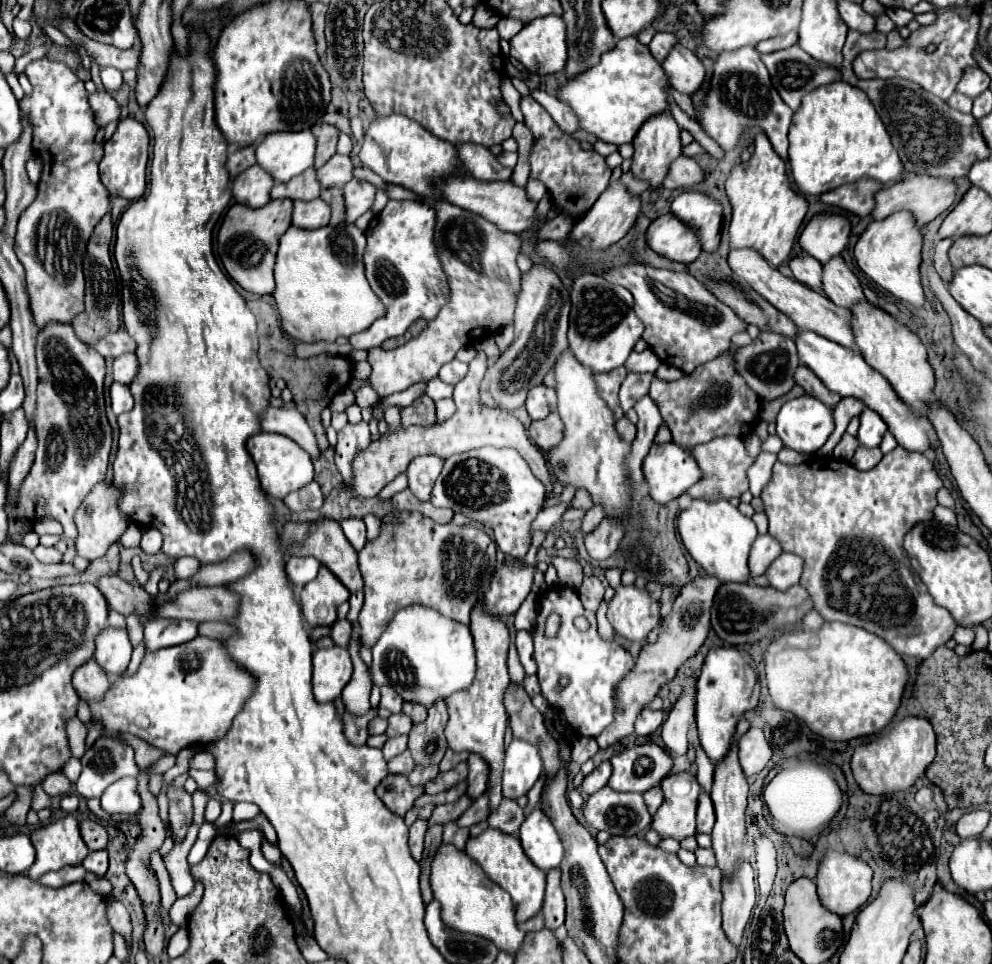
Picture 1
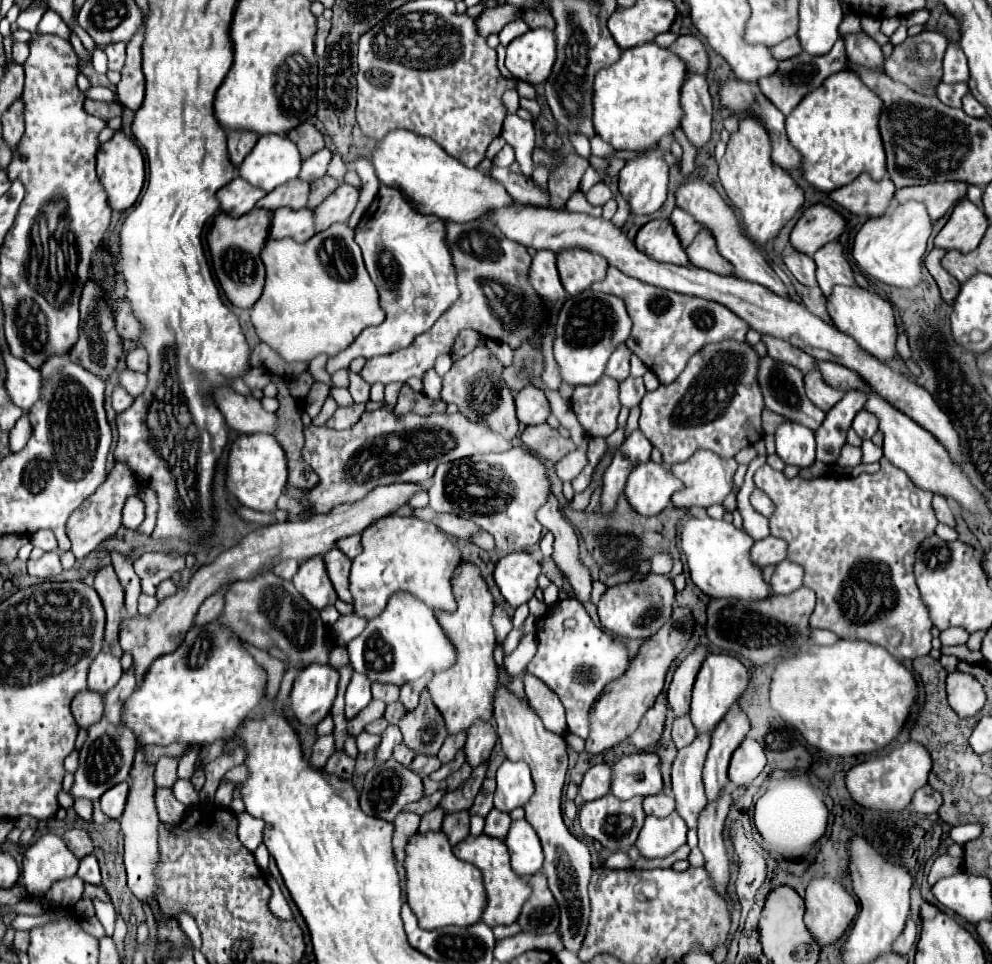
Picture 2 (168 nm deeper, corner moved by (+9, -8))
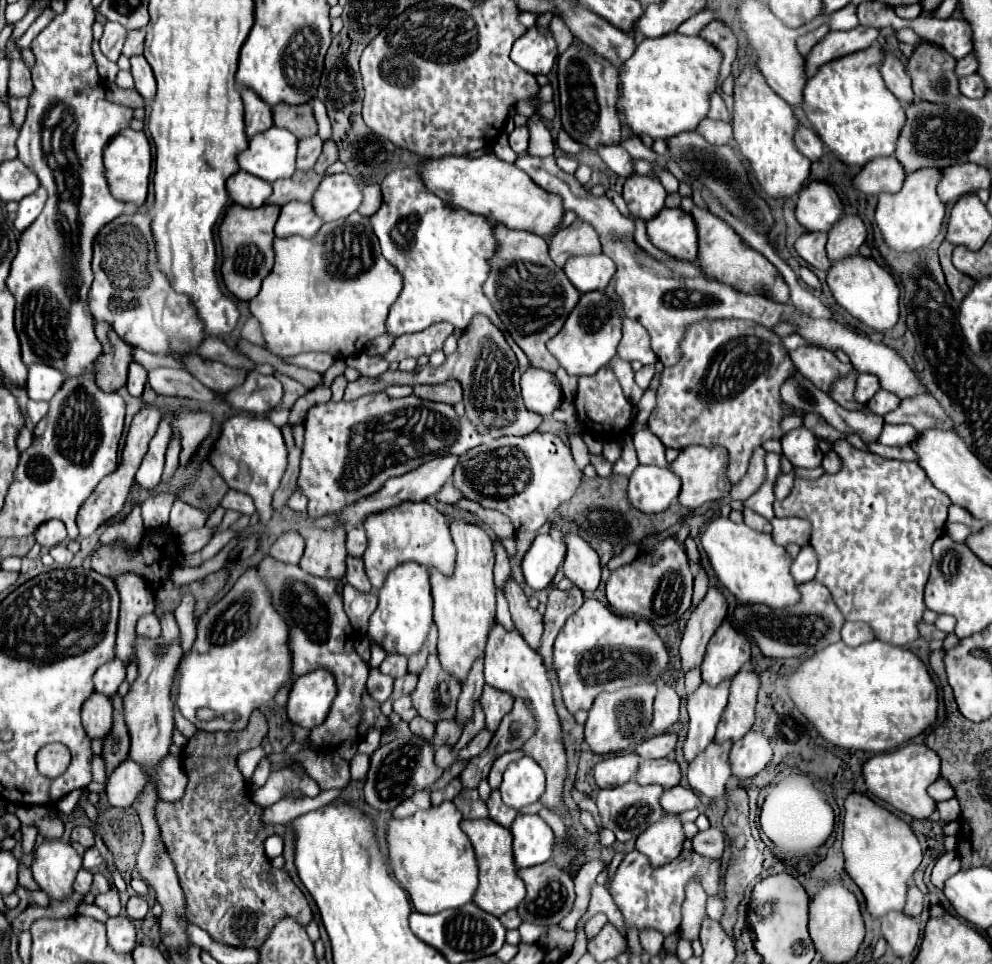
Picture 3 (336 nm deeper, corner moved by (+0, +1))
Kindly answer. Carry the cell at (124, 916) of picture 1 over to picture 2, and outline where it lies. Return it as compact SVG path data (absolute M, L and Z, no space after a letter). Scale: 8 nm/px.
M85 884L85 892L83 892L83 898L99 898L103 902L111 902L107 892L101 888L101 886L91 886L91 884Z

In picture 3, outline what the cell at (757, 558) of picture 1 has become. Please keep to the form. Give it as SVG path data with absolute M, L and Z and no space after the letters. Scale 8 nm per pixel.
M774 517L770 523L774 527L772 537L782 547L786 547L788 543L806 545L808 539L810 539L810 523L808 523L808 519L800 519L800 517L778 519L778 517Z

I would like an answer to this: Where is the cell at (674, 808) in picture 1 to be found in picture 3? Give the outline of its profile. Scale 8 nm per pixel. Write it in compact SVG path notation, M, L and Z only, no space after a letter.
M664 813L658 823L648 827L636 839L636 849L650 859L652 867L662 867L680 855L684 839L686 835L678 817Z

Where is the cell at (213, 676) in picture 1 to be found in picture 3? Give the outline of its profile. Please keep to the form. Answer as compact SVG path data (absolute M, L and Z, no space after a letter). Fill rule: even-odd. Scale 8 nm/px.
M250 567L244 571L244 575L234 583L234 587L210 609L200 617L198 621L198 637L194 641L194 647L180 663L180 695L176 699L178 709L182 715L194 723L198 729L204 731L236 731L244 729L248 723L248 717L254 709L264 707L274 699L278 689L290 681L292 677L292 653L288 647L288 625L280 615L276 615L276 609L272 603L268 603L268 591L264 591L264 583L260 583L260 575L256 575L256 567ZM210 707L216 713L228 713L236 711L240 719L236 723L228 723L222 717L216 717L212 721L200 721L196 717L196 709Z

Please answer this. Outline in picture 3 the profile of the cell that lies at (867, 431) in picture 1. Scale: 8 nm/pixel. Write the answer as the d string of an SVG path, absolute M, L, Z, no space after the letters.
M876 391L876 395L868 401L868 409L876 415L886 415L890 411L894 411L896 407L900 405L900 397L898 395L892 395L890 391Z

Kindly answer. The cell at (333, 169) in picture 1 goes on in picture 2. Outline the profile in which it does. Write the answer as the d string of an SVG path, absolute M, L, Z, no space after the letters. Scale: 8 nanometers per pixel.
M327 148L315 152L311 158L303 160L303 166L301 166L301 174L299 174L299 178L305 180L305 182L315 182L315 180L323 178L323 176L327 174L327 166L329 166L331 158L333 158L333 152L327 150Z

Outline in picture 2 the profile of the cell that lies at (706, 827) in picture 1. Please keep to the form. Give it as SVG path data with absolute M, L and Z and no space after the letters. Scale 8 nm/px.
M709 734L697 736L693 744L681 748L673 762L673 794L677 800L677 812L687 822L689 828L697 828L699 814L703 812L707 798L703 792L701 770L705 764L705 754L709 750Z

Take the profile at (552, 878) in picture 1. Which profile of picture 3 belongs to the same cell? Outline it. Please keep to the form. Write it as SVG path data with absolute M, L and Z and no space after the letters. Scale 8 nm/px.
M546 861L528 869L518 869L518 877L526 883L526 897L516 909L522 921L536 925L558 925L574 905L574 883L568 871L560 871L556 863Z

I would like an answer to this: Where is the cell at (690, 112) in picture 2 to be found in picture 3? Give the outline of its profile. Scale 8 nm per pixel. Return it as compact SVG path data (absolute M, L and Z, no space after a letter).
M714 93L712 99L710 99L710 113L708 113L708 117L710 119L720 119L720 121L726 121L726 123L732 121L732 115L726 109L726 105L724 105L724 101L722 101L722 97L718 93Z

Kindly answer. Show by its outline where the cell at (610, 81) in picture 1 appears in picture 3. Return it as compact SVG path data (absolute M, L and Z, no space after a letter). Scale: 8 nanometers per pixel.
M672 33L656 39L642 39L636 47L636 53L622 67L620 73L622 95L618 99L618 111L636 135L648 133L652 139L668 139L684 131L694 131L698 123L708 115L710 95L716 93L718 87L720 63L722 63L720 51L716 51L712 43L700 37L686 37L680 33Z

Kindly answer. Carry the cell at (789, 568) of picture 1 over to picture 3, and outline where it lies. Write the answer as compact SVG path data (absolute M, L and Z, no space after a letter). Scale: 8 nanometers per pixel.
M804 545L802 551L798 553L798 557L792 563L792 577L800 585L800 583L806 583L806 581L812 581L816 571L818 571L816 551L812 551L810 545Z

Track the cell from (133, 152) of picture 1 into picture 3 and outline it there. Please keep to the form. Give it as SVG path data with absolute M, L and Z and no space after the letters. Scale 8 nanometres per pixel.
M132 129L120 131L104 149L104 167L106 167L108 189L116 199L124 203L144 205L148 195L150 169L152 169L152 149L144 131L132 131Z

